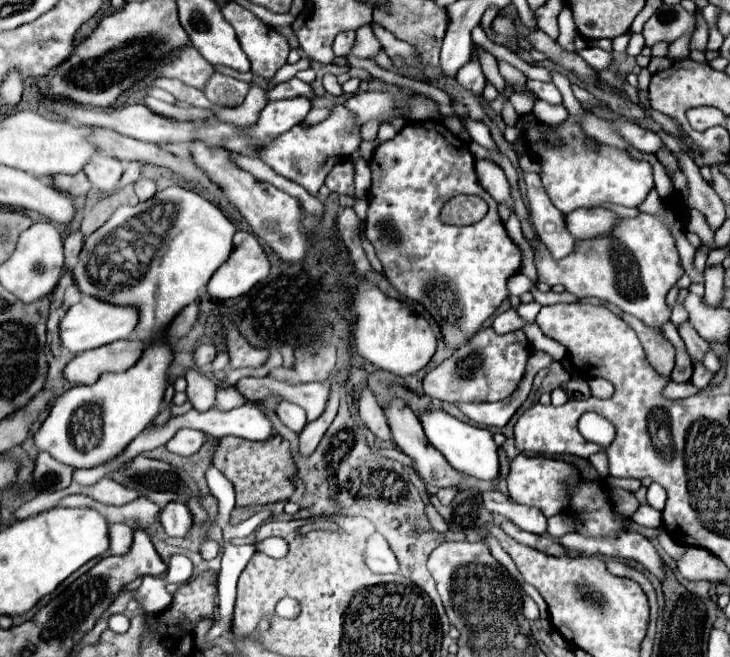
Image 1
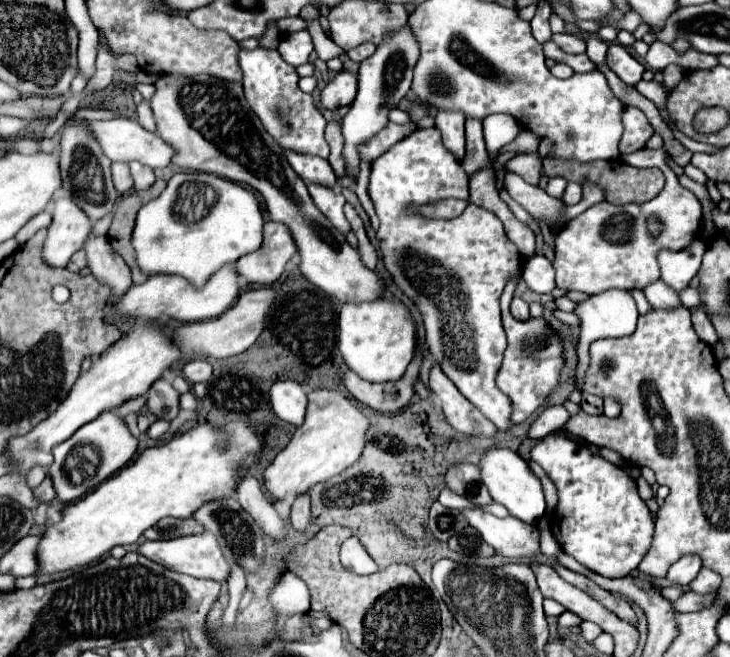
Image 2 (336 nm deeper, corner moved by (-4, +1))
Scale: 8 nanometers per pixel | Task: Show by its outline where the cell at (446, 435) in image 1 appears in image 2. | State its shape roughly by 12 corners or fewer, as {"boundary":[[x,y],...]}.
{"boundary":[[487,449],[481,483],[513,517],[545,515],[541,481],[515,451]]}

